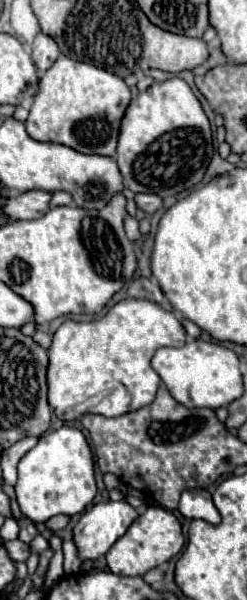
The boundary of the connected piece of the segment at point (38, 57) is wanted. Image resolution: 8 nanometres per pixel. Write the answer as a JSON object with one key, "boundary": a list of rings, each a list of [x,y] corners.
{"boundary":[[[39,33],[31,45],[31,57],[39,71],[47,71],[53,65],[53,61],[57,61],[57,57],[61,57],[61,51],[49,35]]]}

